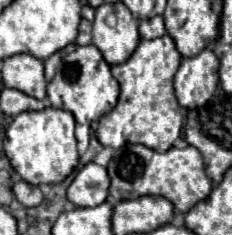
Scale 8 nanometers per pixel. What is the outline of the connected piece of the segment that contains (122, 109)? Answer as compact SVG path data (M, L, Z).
M164 34L160 38L152 38L152 40L140 40L138 48L134 50L134 54L122 62L112 66L112 76L118 80L120 84L120 98L114 110L110 110L108 114L104 114L98 122L98 140L104 146L112 146L112 148L122 148L124 144L142 144L146 148L152 148L156 152L166 152L174 140L180 136L180 128L182 128L182 114L178 112L178 102L174 96L174 88L172 88L172 80L176 74L176 68L180 66L182 56L178 54L174 40Z

